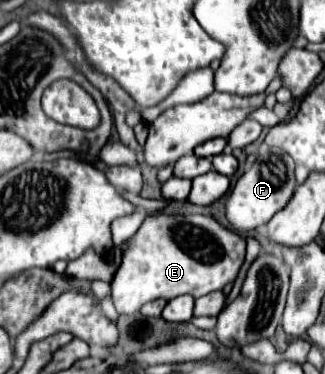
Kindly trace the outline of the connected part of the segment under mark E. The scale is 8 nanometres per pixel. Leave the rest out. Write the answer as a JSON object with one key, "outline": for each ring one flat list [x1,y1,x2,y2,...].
{"outline":[[155,214,145,218,137,234,133,236,133,242,129,250,123,256,123,262,119,270,115,272,115,278,111,282,113,290,113,304,119,314,135,314,145,302,163,298,171,300,181,294,189,294,193,298,205,296,215,290,223,290,227,284,235,282,241,266,245,262,245,238,237,232,221,226,215,218,203,216,203,214]]}

